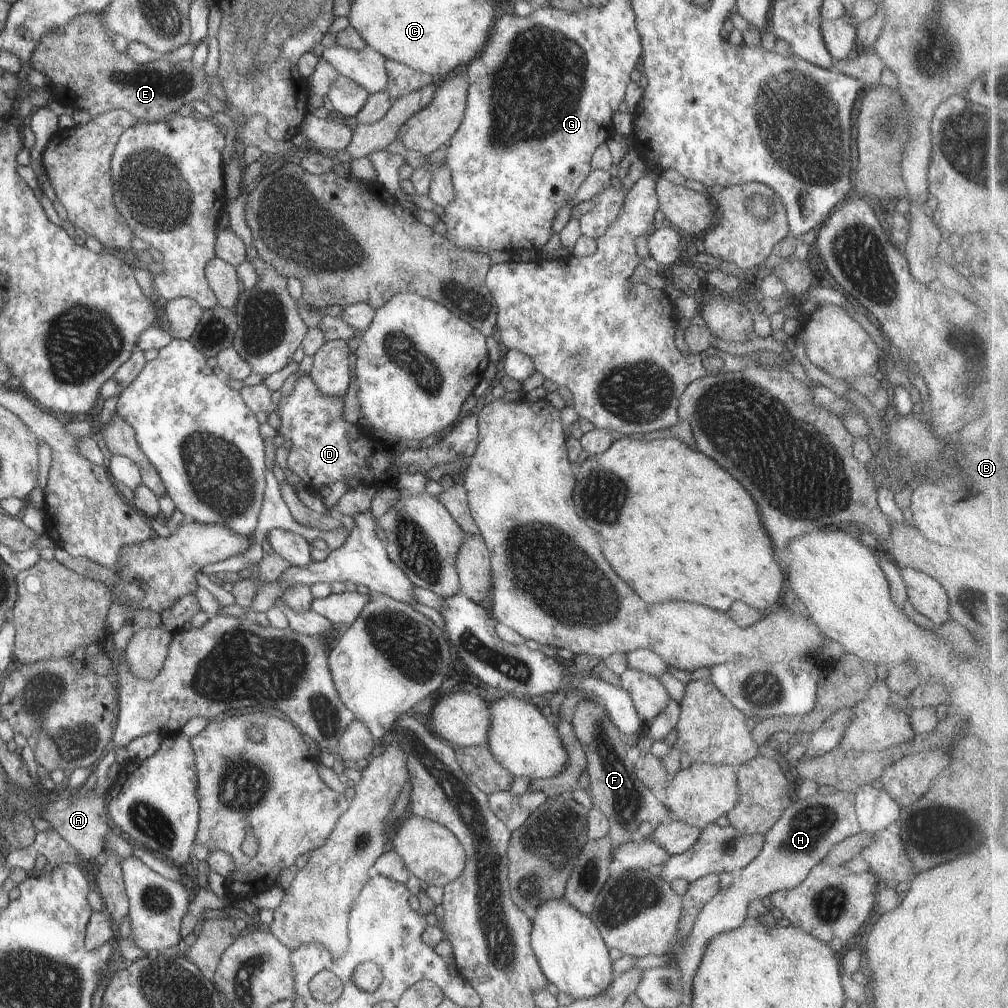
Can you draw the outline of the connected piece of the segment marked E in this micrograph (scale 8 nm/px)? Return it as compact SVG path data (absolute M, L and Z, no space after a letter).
M85 12L84 14L80 14L80 16L76 16L76 18L72 18L72 20L70 20L70 22L68 22L68 24L65 24L62 28L57 28L56 30L47 32L40 37L36 48L32 51L32 54L30 55L30 64L32 69L38 70L38 72L41 72L42 74L44 74L44 76L46 76L46 78L48 78L48 80L50 80L50 91L51 95L53 96L53 100L56 100L63 105L69 105L74 109L88 110L94 116L99 116L101 114L107 113L112 109L124 109L125 111L129 111L133 115L135 115L135 118L139 122L144 123L159 123L167 121L169 118L172 118L172 116L177 116L178 110L180 110L180 108L184 106L184 104L192 104L193 102L198 102L199 100L201 102L204 101L207 104L206 100L208 98L208 95L211 93L214 94L216 98L228 104L228 102L226 102L227 94L225 88L223 87L223 84L221 83L218 75L206 74L203 67L194 67L194 64L191 60L179 61L178 63L170 63L169 61L166 61L162 58L158 58L158 60L150 61L146 64L138 64L134 59L128 56L127 52L121 53L116 48L115 42L113 41L113 38L109 35L109 32L105 29L104 24L105 16L103 12Z

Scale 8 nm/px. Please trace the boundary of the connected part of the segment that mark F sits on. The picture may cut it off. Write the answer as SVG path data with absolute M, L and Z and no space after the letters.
M582 699L576 705L571 720L574 734L581 742L587 758L587 772L591 780L588 793L593 806L600 809L609 820L609 834L614 849L622 843L637 840L640 824L650 821L660 825L662 820L673 818L671 810L636 776L635 763L626 757L630 742L616 728L605 706L592 699Z

